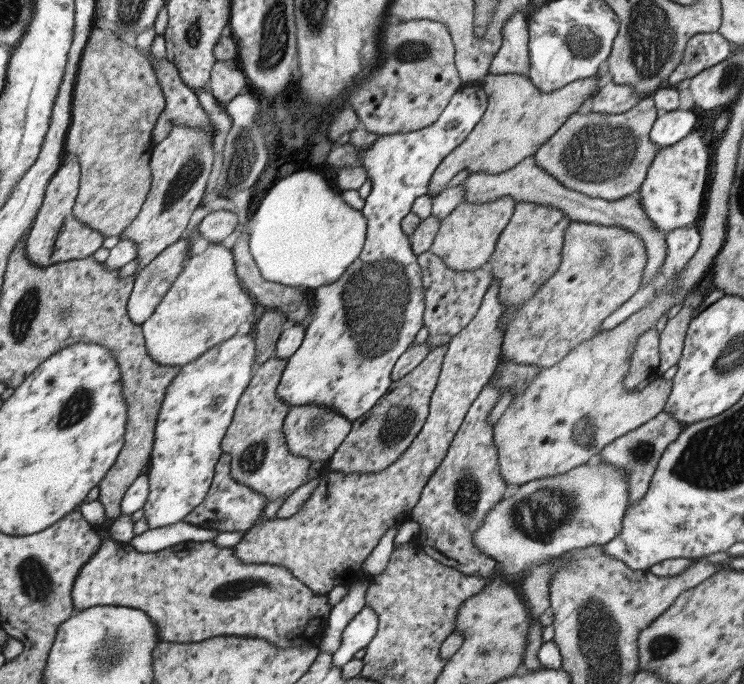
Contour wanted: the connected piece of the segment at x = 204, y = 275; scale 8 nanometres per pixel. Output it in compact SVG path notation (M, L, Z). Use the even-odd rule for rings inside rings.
M209 244L202 254L189 257L186 266L162 297L154 313L141 325L148 354L158 364L182 367L200 358L216 344L232 338L240 325L248 322L248 318L255 314L255 303L238 278L231 250L221 244Z

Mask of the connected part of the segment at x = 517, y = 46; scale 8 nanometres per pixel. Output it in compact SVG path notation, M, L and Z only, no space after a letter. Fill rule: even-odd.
M526 9L516 11L502 25L502 44L490 63L490 74L528 74L530 69L528 15Z

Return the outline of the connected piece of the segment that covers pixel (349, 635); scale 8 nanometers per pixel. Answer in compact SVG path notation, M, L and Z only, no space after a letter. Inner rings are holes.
M364 606L342 631L342 643L333 654L333 666L344 667L354 659L358 650L368 646L377 632L378 622L378 615L374 610Z

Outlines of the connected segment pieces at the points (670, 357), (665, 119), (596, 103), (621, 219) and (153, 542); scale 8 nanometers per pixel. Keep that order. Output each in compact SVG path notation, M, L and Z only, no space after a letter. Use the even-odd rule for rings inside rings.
M692 290L683 300L682 310L676 314L675 318L669 320L664 330L659 334L659 364L655 370L658 376L662 377L668 368L672 368L679 361L688 326L705 296L706 294L702 294L702 292Z
M692 109L658 113L650 131L650 140L659 148L666 148L680 142L686 134L694 130L694 126L696 126L696 114Z
M609 79L603 86L600 86L598 92L592 98L591 112L622 114L632 109L644 96L644 94L636 94L634 88L628 86L628 84L614 84Z
M534 155L526 157L518 165L500 173L486 173L486 171L474 171L470 173L468 178L463 182L463 202L473 204L487 204L493 200L502 199L510 196L517 202L532 202L541 206L550 206L562 210L562 214L566 214L571 221L582 223L594 223L602 226L620 226L626 228L630 232L634 232L638 239L642 240L647 253L648 260L644 267L641 286L646 286L650 282L660 283L660 270L664 268L664 258L667 255L666 234L660 231L649 216L645 214L641 206L641 200L636 196L624 197L622 199L609 202L604 198L591 198L582 192L569 190L566 186L562 186L561 182L555 180L550 173L536 165Z
M184 521L160 528L150 528L140 535L134 535L130 544L138 552L158 552L182 542L206 542L218 537L220 531L206 530Z

